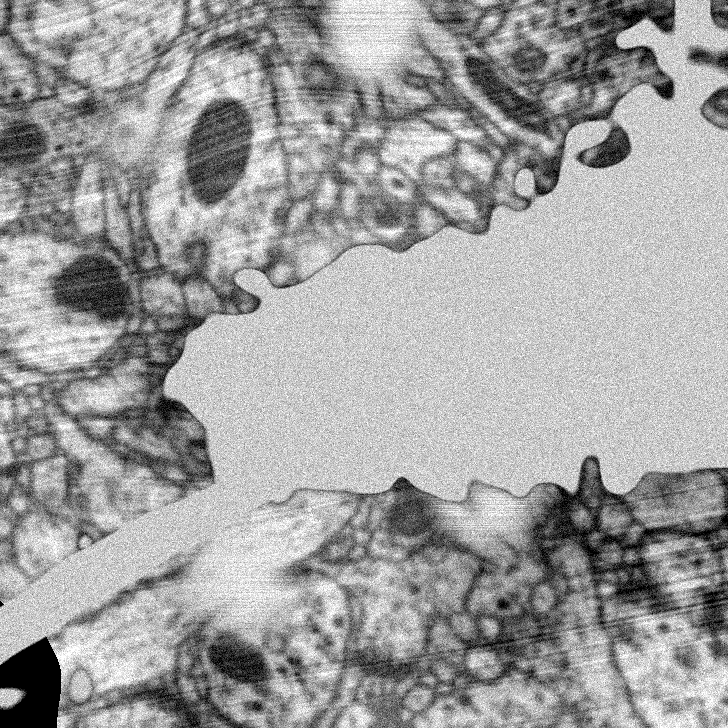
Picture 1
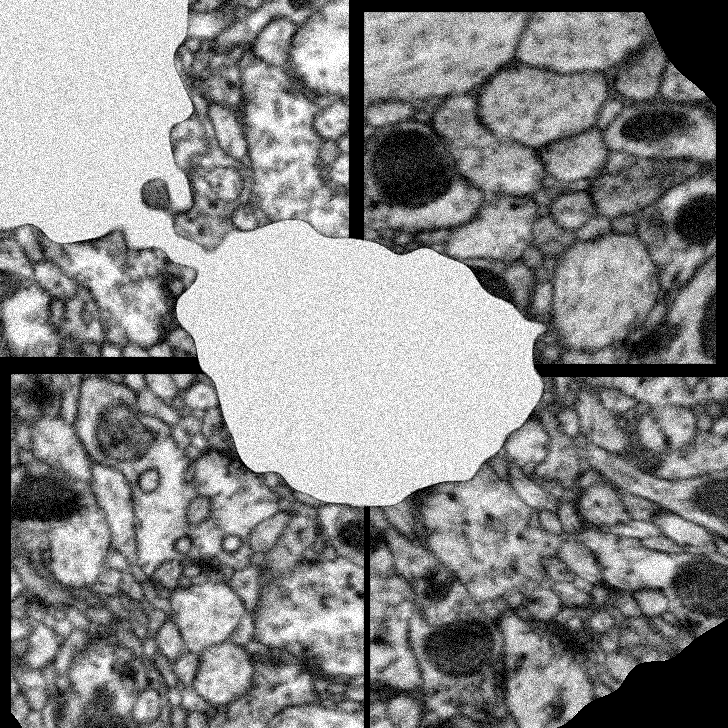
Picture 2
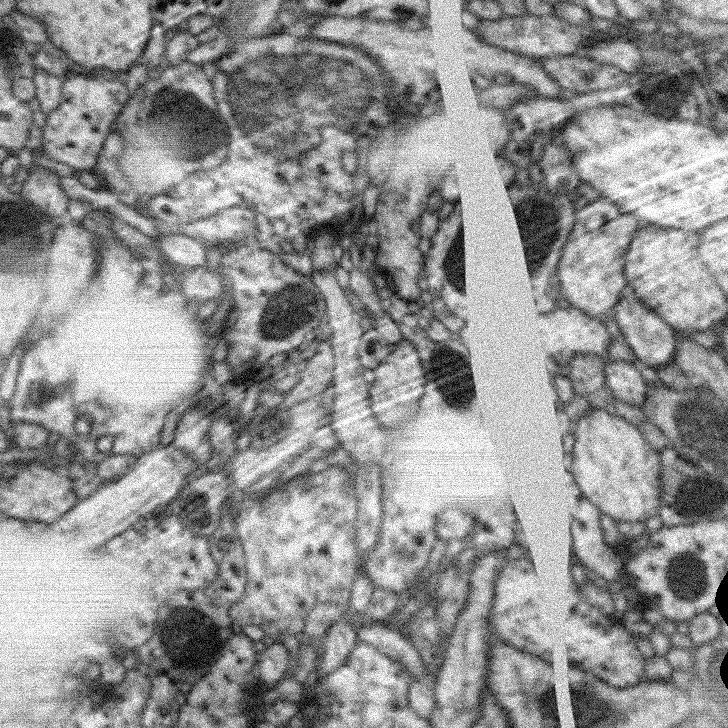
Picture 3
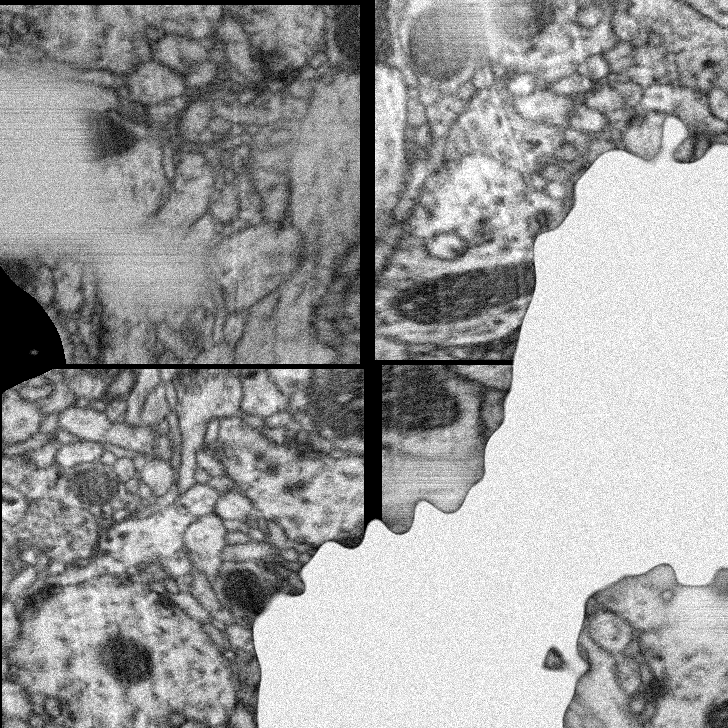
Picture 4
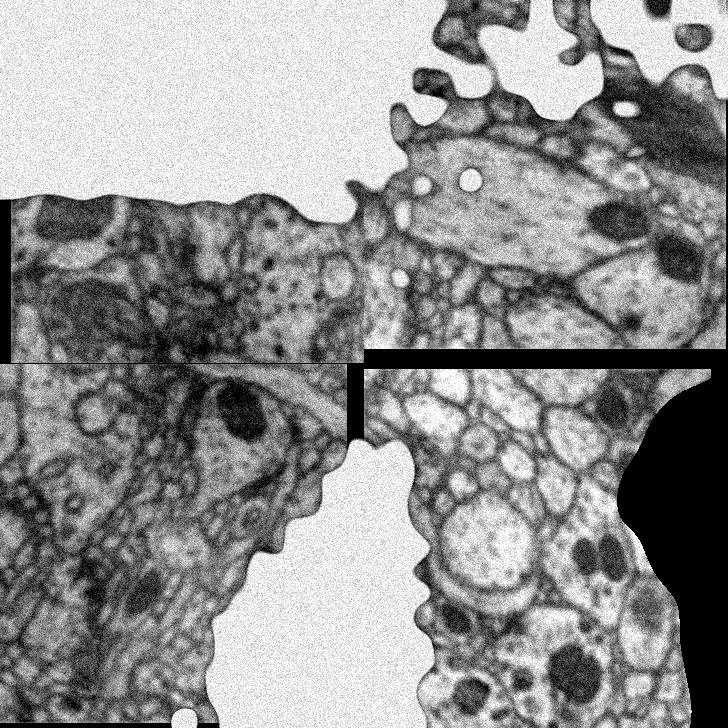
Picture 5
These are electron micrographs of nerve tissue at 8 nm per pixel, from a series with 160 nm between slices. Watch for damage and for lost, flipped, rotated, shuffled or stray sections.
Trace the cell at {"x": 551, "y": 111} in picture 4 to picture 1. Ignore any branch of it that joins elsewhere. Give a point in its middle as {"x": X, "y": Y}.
{"x": 444, "y": 645}

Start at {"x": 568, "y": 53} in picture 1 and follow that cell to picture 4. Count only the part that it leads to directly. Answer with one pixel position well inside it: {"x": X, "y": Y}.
{"x": 196, "y": 399}

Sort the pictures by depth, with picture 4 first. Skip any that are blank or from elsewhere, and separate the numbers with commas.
4, 1, 3, 2, 5

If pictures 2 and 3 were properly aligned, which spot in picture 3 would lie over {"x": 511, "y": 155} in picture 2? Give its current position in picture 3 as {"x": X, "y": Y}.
{"x": 604, "y": 292}

